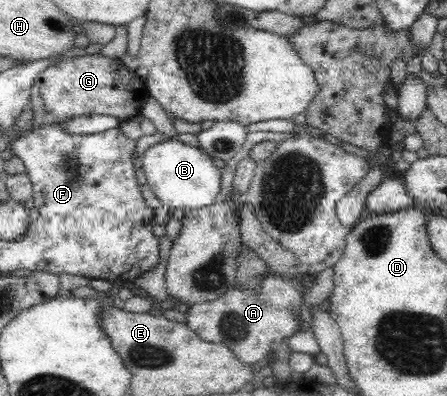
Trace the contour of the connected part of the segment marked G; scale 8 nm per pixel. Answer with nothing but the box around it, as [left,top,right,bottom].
[34,54,150,122]

